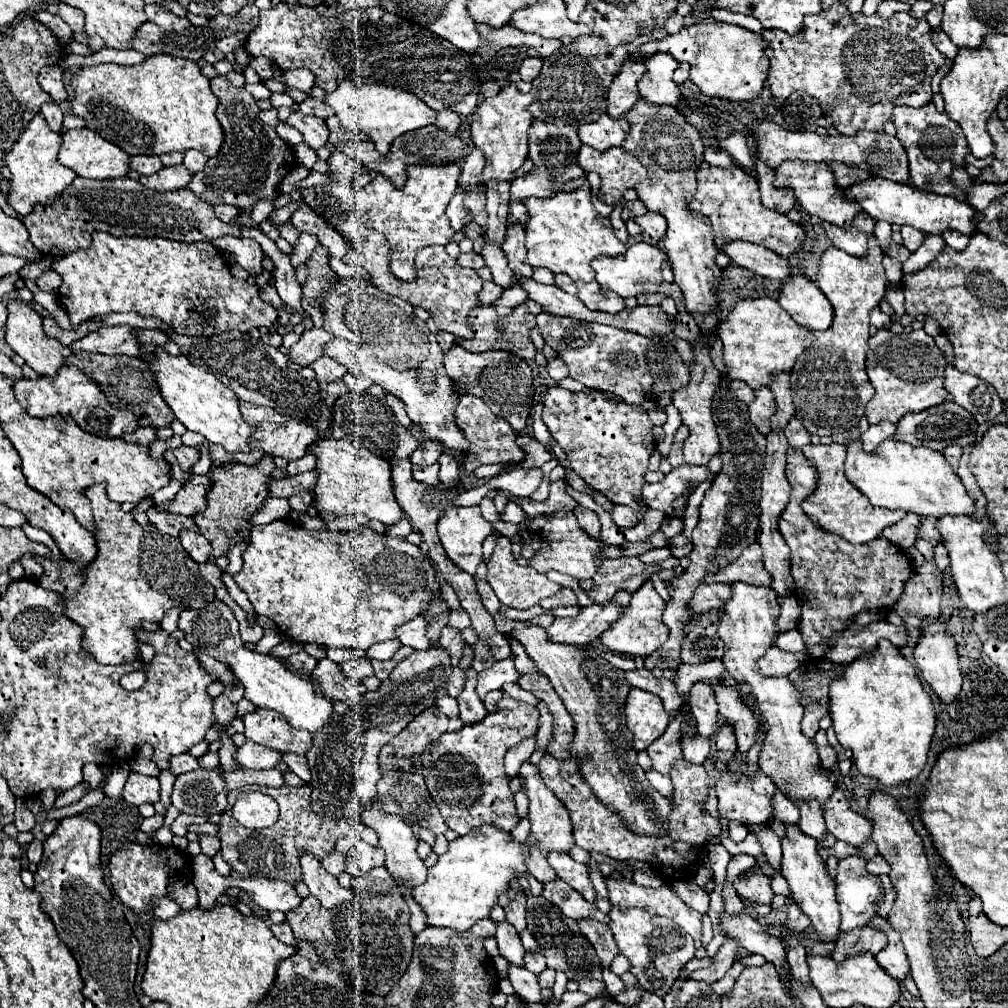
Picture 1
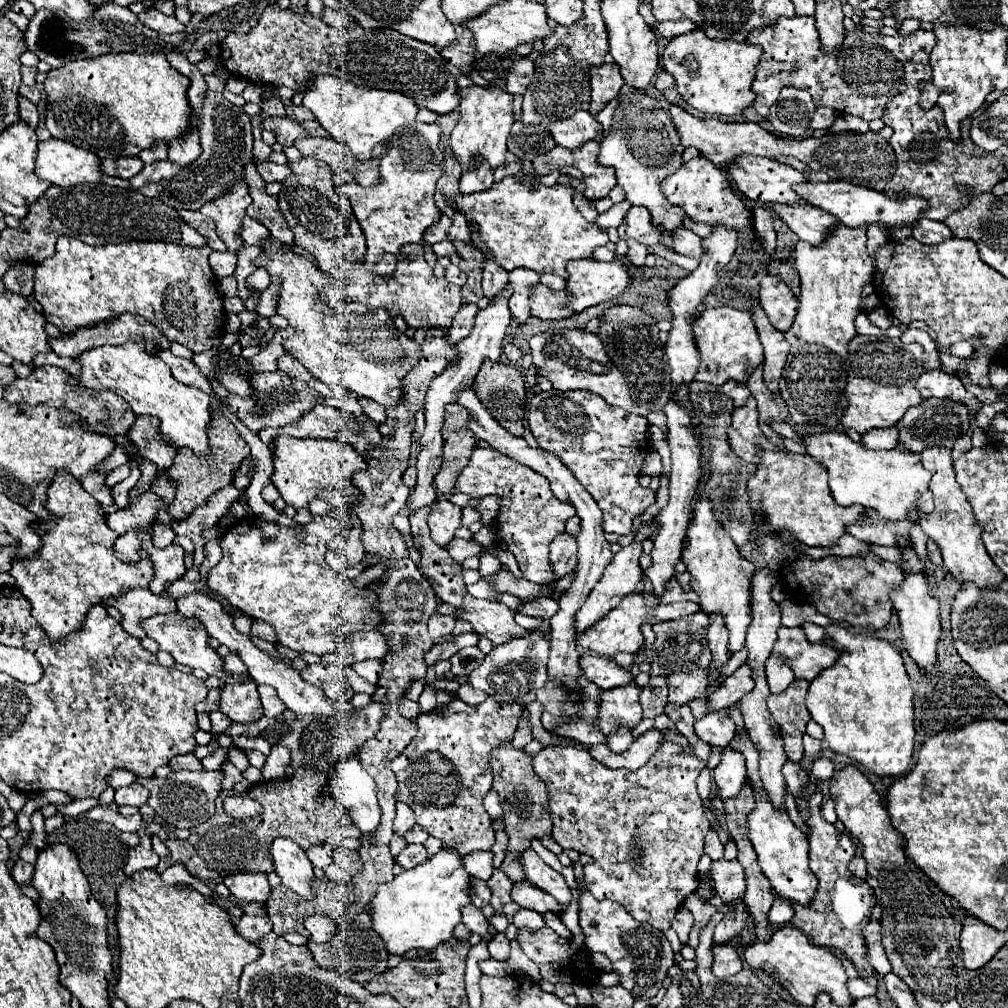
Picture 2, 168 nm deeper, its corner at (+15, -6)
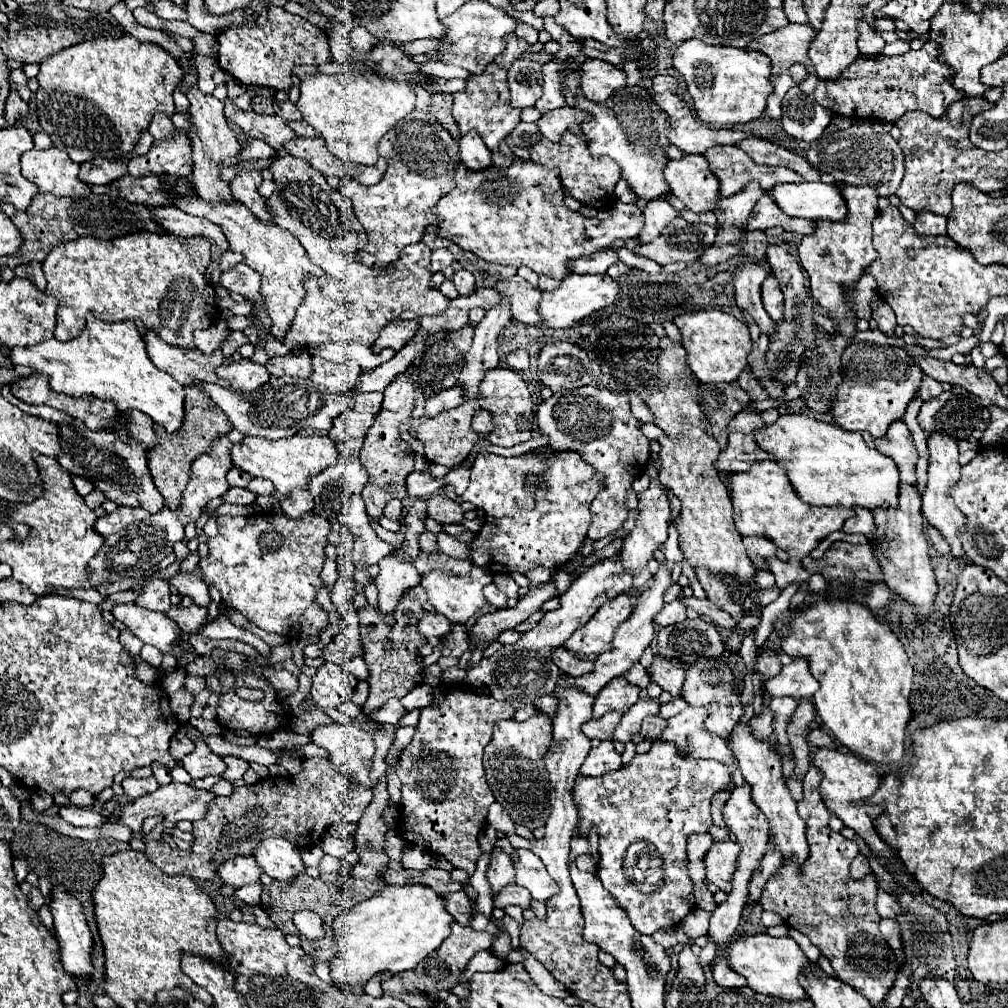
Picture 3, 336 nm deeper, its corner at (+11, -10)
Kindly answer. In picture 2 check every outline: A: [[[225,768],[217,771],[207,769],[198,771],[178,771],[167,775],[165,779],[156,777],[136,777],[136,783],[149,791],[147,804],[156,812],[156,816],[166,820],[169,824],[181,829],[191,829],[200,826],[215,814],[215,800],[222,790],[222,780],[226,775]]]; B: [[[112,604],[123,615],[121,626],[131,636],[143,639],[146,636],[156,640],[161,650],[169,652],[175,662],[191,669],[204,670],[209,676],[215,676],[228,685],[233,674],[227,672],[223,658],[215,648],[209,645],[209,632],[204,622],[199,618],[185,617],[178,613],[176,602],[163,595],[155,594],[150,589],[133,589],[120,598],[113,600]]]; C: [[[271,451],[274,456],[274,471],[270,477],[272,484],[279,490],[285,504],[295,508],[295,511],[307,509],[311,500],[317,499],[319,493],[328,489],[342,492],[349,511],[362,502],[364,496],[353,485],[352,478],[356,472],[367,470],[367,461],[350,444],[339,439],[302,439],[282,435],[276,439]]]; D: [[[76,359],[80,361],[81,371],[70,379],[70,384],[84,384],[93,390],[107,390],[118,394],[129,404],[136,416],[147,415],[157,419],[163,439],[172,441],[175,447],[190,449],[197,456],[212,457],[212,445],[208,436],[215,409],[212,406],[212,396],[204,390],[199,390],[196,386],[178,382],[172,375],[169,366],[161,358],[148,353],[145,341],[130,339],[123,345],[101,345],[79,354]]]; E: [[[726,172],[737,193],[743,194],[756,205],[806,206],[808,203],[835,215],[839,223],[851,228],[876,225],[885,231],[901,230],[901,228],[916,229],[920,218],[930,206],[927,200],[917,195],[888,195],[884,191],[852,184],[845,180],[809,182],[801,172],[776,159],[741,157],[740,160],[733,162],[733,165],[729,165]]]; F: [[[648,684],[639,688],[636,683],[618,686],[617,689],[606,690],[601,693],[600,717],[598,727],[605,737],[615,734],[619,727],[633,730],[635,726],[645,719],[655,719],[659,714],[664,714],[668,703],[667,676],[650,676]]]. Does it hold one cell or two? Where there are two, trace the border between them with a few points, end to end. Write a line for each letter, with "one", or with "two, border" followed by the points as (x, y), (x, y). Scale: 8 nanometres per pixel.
A: one
B: two, border (177, 612), (157, 613), (147, 617), (140, 624), (147, 635)
C: one
D: one
E: two, border (808, 181), (799, 182), (793, 187), (806, 202)
F: two, border (640, 689), (639, 701), (643, 718)

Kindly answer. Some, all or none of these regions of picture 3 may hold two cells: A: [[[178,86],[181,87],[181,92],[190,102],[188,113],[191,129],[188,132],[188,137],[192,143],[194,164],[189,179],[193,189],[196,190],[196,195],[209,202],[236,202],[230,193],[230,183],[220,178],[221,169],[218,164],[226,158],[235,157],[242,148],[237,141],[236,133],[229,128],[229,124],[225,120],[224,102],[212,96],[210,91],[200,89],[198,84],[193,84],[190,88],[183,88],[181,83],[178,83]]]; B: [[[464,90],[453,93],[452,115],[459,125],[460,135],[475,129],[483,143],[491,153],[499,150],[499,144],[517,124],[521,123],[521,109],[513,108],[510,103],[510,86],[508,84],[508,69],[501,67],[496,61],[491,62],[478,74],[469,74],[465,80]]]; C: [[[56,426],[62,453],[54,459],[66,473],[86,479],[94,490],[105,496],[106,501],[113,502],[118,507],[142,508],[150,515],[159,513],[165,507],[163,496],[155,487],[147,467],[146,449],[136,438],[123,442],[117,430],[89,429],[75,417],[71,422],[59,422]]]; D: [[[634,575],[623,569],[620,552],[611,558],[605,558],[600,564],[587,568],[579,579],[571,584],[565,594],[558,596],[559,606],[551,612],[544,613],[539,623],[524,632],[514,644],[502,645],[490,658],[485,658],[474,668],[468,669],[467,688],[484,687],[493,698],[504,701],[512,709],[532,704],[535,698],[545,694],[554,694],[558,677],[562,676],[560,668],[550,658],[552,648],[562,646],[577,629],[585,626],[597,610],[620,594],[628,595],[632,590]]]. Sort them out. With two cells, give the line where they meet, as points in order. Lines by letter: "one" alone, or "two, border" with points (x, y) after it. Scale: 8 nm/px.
A: one
B: one
C: one
D: one

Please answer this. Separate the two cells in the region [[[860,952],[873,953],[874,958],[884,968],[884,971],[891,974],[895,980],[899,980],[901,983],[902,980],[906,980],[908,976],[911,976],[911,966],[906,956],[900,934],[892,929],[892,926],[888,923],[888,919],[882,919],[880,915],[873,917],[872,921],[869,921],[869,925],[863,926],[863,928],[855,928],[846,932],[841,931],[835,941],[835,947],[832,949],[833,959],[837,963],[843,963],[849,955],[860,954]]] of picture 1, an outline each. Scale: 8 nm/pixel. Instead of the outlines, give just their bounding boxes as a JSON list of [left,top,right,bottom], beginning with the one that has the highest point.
[[869,915,911,983],[832,926,888,963]]

